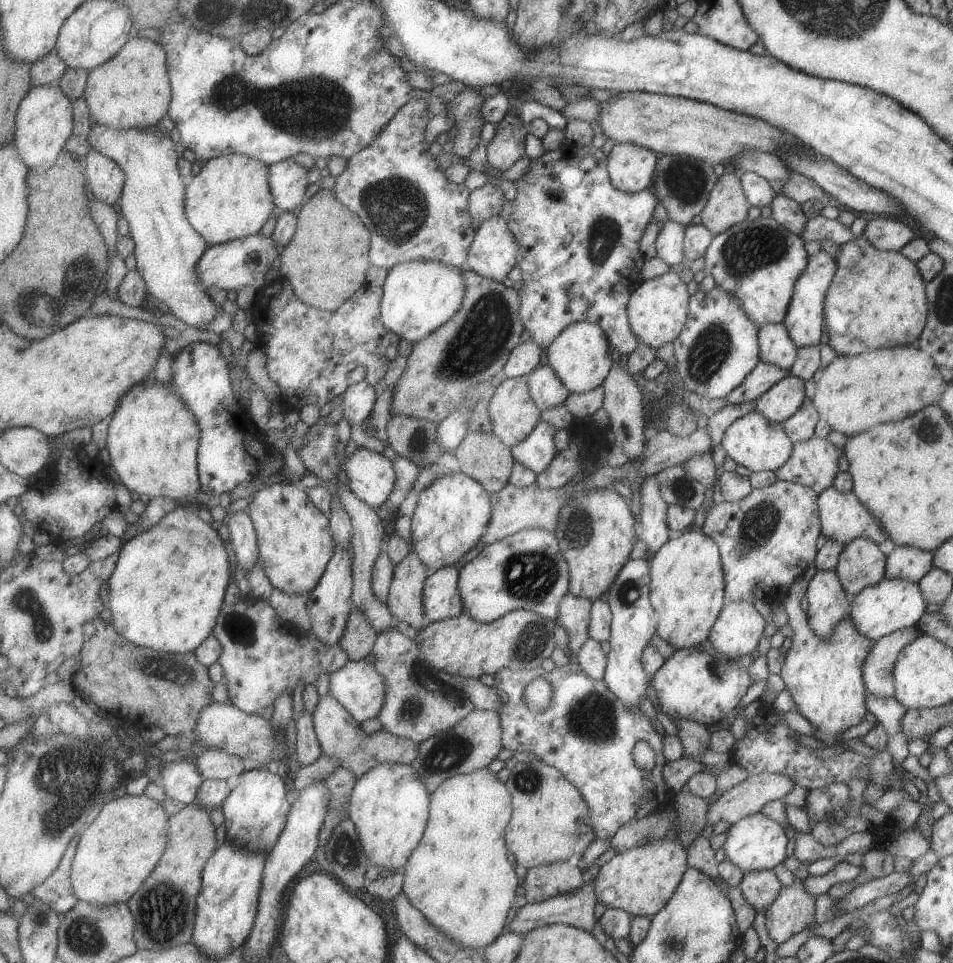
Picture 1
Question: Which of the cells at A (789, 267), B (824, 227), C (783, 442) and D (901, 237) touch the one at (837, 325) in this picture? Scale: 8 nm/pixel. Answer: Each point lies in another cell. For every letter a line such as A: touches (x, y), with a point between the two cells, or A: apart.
A: apart
B: touches (845, 241)
C: apart
D: touches (876, 247)

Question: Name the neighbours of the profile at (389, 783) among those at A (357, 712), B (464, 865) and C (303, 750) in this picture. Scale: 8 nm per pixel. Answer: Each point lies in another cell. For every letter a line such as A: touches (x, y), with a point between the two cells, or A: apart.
A: apart
B: touches (423, 835)
C: apart

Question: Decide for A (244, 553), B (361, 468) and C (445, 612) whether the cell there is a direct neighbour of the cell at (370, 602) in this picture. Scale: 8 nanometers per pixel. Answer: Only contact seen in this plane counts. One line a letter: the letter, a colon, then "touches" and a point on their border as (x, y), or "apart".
A: apart
B: touches (361, 498)
C: apart

